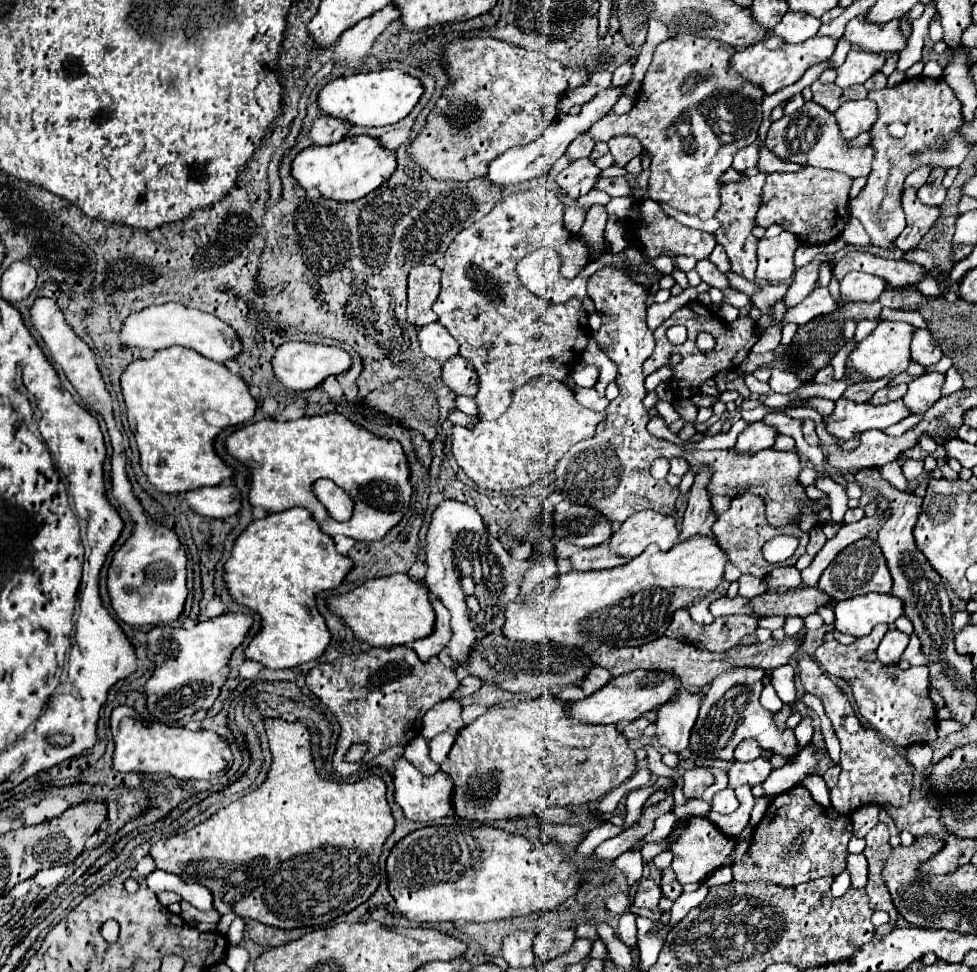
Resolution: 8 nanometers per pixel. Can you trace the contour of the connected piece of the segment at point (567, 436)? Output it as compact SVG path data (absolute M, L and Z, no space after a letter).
M537 376L513 392L511 404L501 418L477 422L471 428L455 424L451 428L453 456L463 472L483 490L505 492L527 488L553 472L563 454L577 442L591 438L603 420L605 412L581 406L567 384Z

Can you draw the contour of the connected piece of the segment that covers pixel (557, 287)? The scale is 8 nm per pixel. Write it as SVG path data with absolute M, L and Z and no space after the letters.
M543 248L543 250L535 250L535 252L529 254L527 258L523 258L523 260L517 264L517 274L519 274L519 280L523 282L523 286L525 286L529 292L533 292L533 294L537 294L537 296L541 296L541 298L545 298L545 300L549 300L549 302L565 302L565 300L569 300L569 298L577 298L581 300L584 310L591 314L596 311L586 288L591 274L595 274L595 272L599 270L599 266L625 266L625 256L623 256L623 254L603 254L599 260L589 262L573 280L563 278L563 276L559 274L559 266L561 266L559 254L557 254L555 250L551 250L551 248Z

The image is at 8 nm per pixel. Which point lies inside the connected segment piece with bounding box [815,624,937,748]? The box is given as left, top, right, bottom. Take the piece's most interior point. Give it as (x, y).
(895, 702)

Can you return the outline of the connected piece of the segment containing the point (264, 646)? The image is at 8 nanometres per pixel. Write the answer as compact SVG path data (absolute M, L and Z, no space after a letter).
M291 508L287 512L277 512L261 520L253 520L237 536L231 558L225 562L223 570L223 580L233 602L255 610L261 616L261 630L245 648L247 660L255 660L263 664L263 668L293 668L311 662L323 654L331 640L331 634L325 626L323 616L315 608L315 596L321 590L337 588L343 582L345 574L351 570L351 560L335 550L333 540L319 530L319 524L307 510Z

